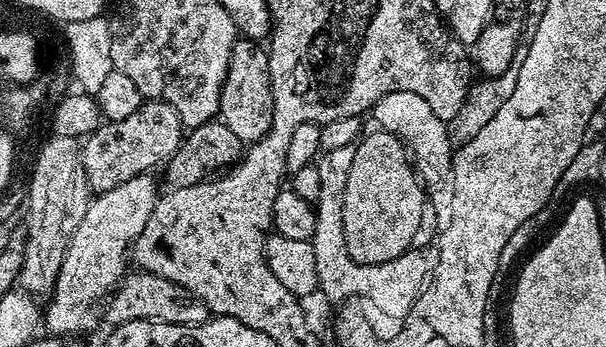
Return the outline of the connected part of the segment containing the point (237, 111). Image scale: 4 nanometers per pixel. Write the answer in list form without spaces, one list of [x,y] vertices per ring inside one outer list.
[[[246,39],[236,40],[231,66],[223,84],[218,116],[232,138],[246,143],[266,137],[273,123],[273,87],[267,54],[268,50],[262,44]]]

